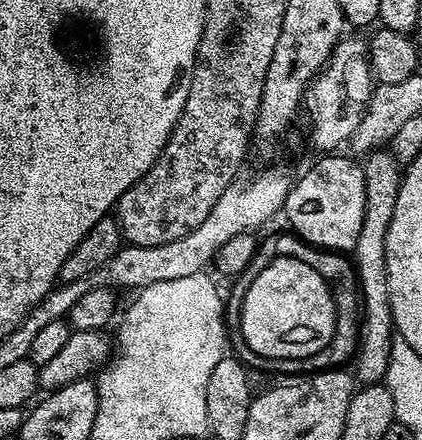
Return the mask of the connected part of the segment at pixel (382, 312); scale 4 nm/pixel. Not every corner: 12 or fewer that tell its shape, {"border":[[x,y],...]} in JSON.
{"border":[[371,152],[352,252],[360,292],[352,375],[381,384],[396,342],[386,242],[399,164]]}

